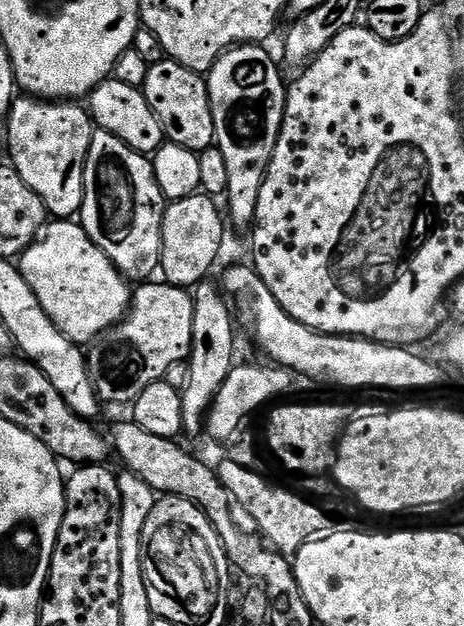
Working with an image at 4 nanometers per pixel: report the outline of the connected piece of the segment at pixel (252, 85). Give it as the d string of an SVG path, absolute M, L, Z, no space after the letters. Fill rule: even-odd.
M260 43L238 44L229 49L213 63L207 73L211 118L215 122L215 147L227 162L227 190L224 199L229 200L227 216L237 228L248 229L255 218L259 202L259 190L267 174L267 166L275 154L275 142L279 142L279 130L283 126L287 80L281 77L282 69L273 61L271 53Z

